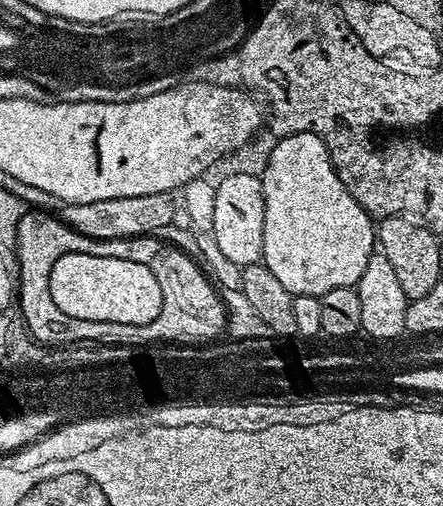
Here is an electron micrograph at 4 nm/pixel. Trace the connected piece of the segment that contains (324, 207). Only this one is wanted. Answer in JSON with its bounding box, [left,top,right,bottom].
[260,130,376,298]

